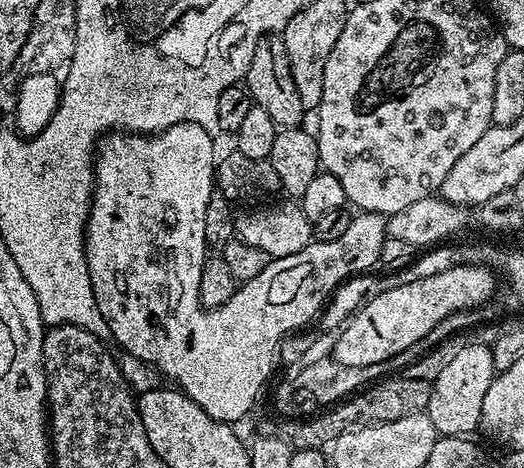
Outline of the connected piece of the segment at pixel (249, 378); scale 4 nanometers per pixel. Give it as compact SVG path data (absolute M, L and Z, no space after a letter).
M176 124L167 130L156 134L130 134L124 130L114 130L102 135L95 149L95 167L93 170L93 198L89 206L89 220L85 223L85 264L91 274L93 297L99 306L99 314L103 322L107 322L107 330L111 340L121 347L122 353L129 353L136 359L142 359L158 369L166 381L172 382L180 391L185 393L191 402L195 402L211 418L226 422L238 422L253 408L261 387L269 380L273 372L273 363L279 360L279 349L283 341L290 334L312 325L321 316L327 301L338 287L349 277L365 274L374 263L380 261L381 251L387 239L387 220L377 212L361 212L353 216L351 226L347 226L347 234L343 238L335 238L335 242L311 242L299 254L279 256L270 259L264 276L259 281L261 296L254 300L241 300L234 298L228 300L223 308L201 307L199 294L199 278L203 278L203 266L207 259L207 247L204 242L204 215L207 211L208 200L215 193L215 156L213 160L214 137L203 126L198 124Z

